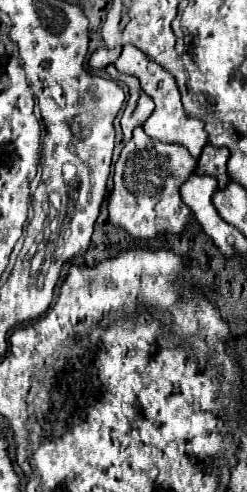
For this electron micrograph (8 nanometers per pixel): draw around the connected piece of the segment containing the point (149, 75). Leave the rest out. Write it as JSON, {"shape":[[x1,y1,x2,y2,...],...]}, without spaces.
{"shape":[[124,46,122,48,122,54,120,58,114,62,114,66,124,72,124,74,132,74,140,80,144,92,154,100,156,108,154,112,148,116,148,120,142,124,144,132,150,136,150,138,156,138,160,142,180,142,182,146,186,146,190,150,190,154,194,158,200,156,200,150,208,144,208,132,204,130,204,122,198,120,198,118,190,118,186,112,184,112,184,106,180,102,180,92,178,92,178,86,174,82,174,76,164,70,158,62,152,62,144,52,140,52,136,46]]}

